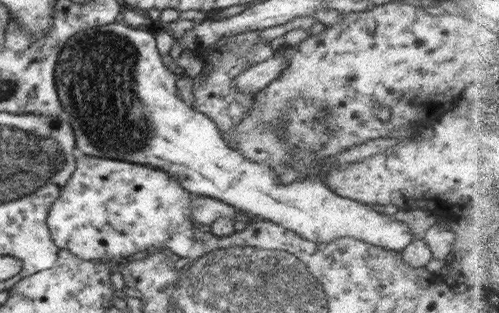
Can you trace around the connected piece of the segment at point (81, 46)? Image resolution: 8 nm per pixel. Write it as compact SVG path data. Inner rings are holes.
M121 20L109 25L102 25L96 27L90 27L80 31L76 36L67 40L65 47L61 50L61 54L56 61L55 68L55 81L56 89L58 90L58 96L62 103L62 108L66 113L65 119L71 124L73 133L75 134L75 145L85 155L96 157L108 157L114 160L132 161L136 164L147 164L160 170L170 173L173 177L176 177L185 188L186 191L194 194L195 197L210 197L216 200L221 200L231 207L238 208L239 212L245 215L248 220L266 220L275 222L284 228L285 230L291 230L297 232L304 239L311 240L312 242L327 243L331 240L342 237L354 237L355 239L367 242L368 244L386 248L389 251L400 251L405 249L416 237L410 234L408 225L403 221L398 221L392 217L392 214L384 213L380 211L380 206L365 204L358 200L352 200L338 196L334 193L320 177L314 177L310 173L302 176L296 181L289 184L277 183L278 174L265 164L259 162L252 162L248 160L243 154L240 154L237 150L234 150L223 139L221 130L216 126L216 123L209 119L204 113L198 112L194 107L186 105L182 99L176 96L176 80L178 75L174 74L167 66L162 63L160 53L156 48L154 27L149 28L132 28Z

